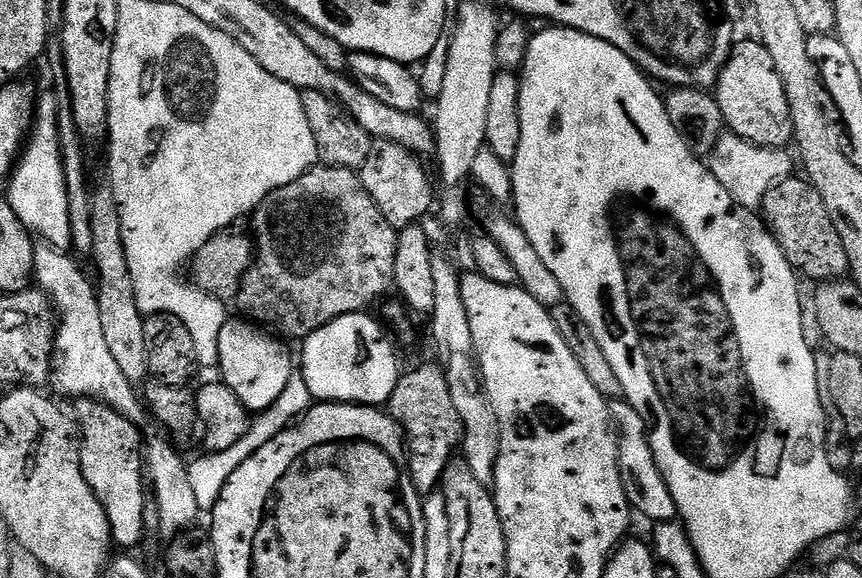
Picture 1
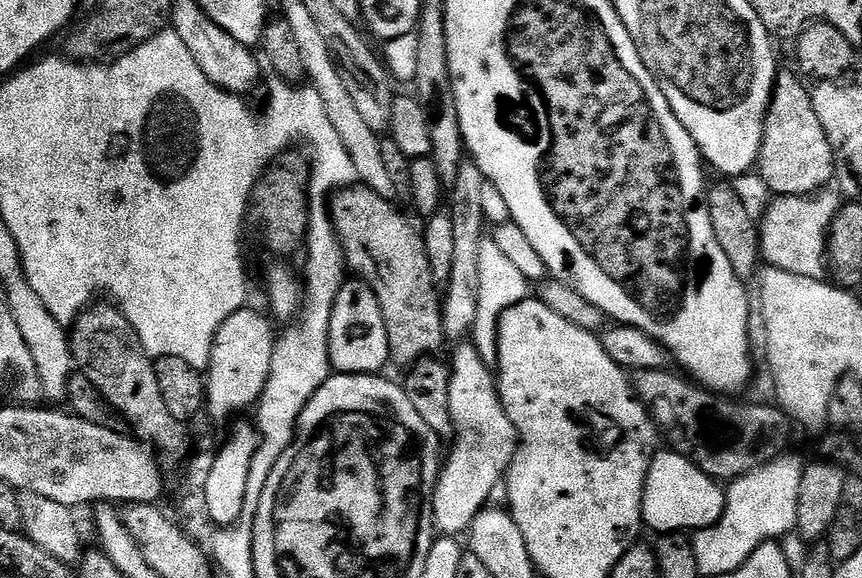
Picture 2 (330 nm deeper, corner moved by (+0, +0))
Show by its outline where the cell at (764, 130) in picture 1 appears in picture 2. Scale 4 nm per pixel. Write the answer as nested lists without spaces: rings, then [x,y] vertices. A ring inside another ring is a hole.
[[[781,71],[777,75],[776,85],[772,88],[772,100],[764,115],[758,174],[766,182],[773,197],[813,195],[827,189],[831,185],[828,183],[833,183],[836,175],[836,159],[830,138],[826,138],[826,130],[822,130],[818,114],[814,114],[809,85],[793,72]]]

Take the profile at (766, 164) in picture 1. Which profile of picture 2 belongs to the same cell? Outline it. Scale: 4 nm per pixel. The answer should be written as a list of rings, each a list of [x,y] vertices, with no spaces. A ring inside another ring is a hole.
[[[821,190],[810,196],[775,197],[758,220],[763,263],[802,278],[825,279],[830,268],[828,232],[841,207],[842,196],[836,190]]]

